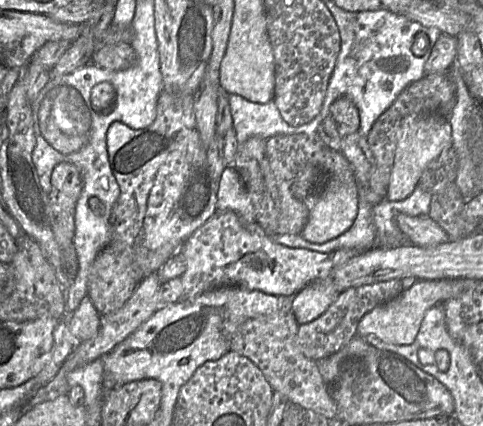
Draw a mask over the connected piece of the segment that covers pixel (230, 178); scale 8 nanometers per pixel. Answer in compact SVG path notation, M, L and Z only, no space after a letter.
M233 166L224 169L218 182L217 209L235 212L246 225L256 223L249 193Z

